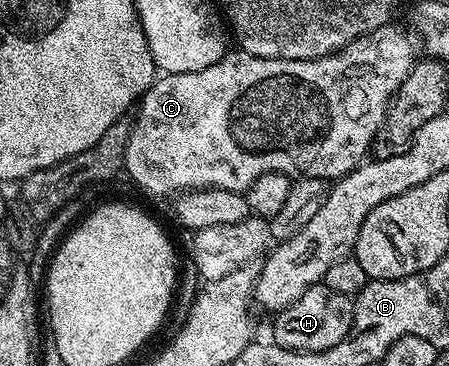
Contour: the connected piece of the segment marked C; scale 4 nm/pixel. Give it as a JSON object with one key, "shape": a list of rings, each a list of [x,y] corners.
{"shape":[[[390,22],[379,30],[371,30],[366,36],[355,38],[337,52],[314,60],[259,58],[240,50],[230,50],[226,52],[223,59],[215,62],[215,66],[207,66],[207,70],[170,72],[158,75],[152,86],[141,97],[139,107],[136,109],[136,112],[138,111],[137,121],[135,119],[132,121],[127,138],[124,175],[129,175],[143,191],[150,192],[153,196],[170,196],[170,198],[183,192],[192,192],[198,188],[218,188],[219,190],[231,190],[244,194],[248,192],[253,181],[272,172],[278,172],[290,178],[305,177],[307,179],[321,179],[326,182],[340,180],[348,172],[353,172],[359,165],[365,163],[373,146],[373,139],[376,138],[377,132],[383,126],[385,115],[389,113],[389,103],[393,101],[393,95],[399,90],[399,86],[403,86],[403,78],[407,78],[407,74],[411,74],[413,65],[418,59],[419,52],[415,47],[414,37],[404,27],[402,27],[403,29],[396,28],[395,25],[396,23]]]}

